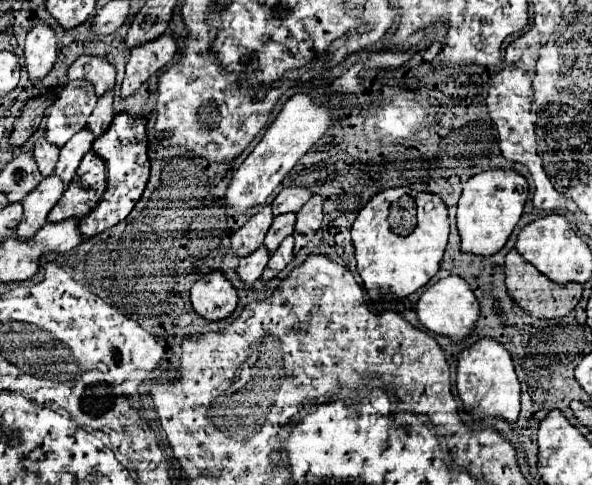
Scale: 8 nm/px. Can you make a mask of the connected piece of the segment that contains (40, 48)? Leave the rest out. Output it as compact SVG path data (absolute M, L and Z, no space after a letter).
M40 23L28 33L24 45L24 63L28 77L32 81L44 79L54 67L54 61L56 61L56 35L48 25Z

